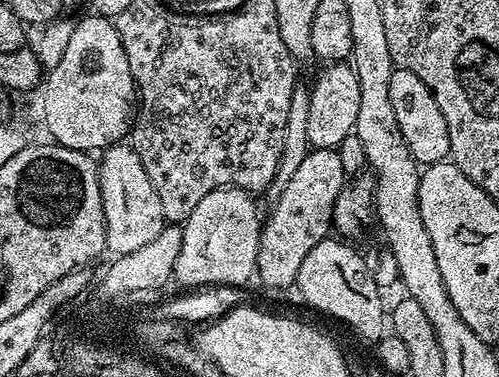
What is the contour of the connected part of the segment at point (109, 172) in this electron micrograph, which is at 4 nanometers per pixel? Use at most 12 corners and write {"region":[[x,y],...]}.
{"region":[[140,155],[98,161],[106,248],[123,257],[166,224]]}

